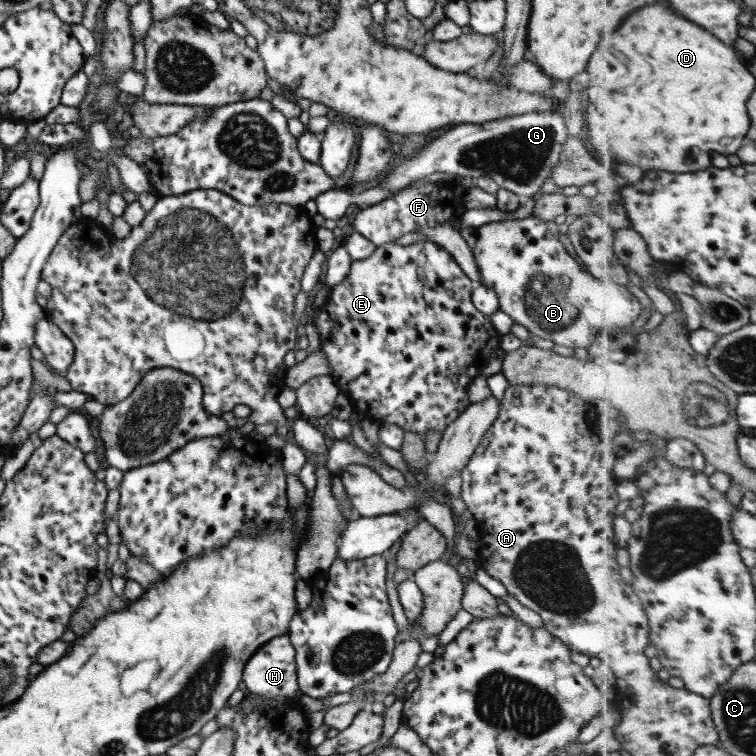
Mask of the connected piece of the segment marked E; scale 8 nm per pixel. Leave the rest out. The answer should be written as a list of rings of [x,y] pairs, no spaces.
[[[420,241],[409,244],[409,246],[386,244],[377,247],[369,257],[363,260],[354,260],[350,265],[351,269],[345,279],[330,288],[326,300],[315,309],[315,315],[313,315],[313,322],[317,324],[315,328],[319,334],[320,348],[329,364],[330,377],[333,378],[338,390],[347,394],[352,408],[360,414],[361,420],[371,420],[377,424],[396,424],[402,431],[413,432],[422,439],[425,432],[429,432],[429,430],[442,432],[461,414],[461,410],[465,410],[469,406],[467,386],[471,384],[471,380],[476,375],[480,374],[481,368],[487,366],[489,356],[500,348],[501,335],[493,329],[489,317],[481,314],[470,300],[474,283],[464,276],[449,253],[431,241]]]

